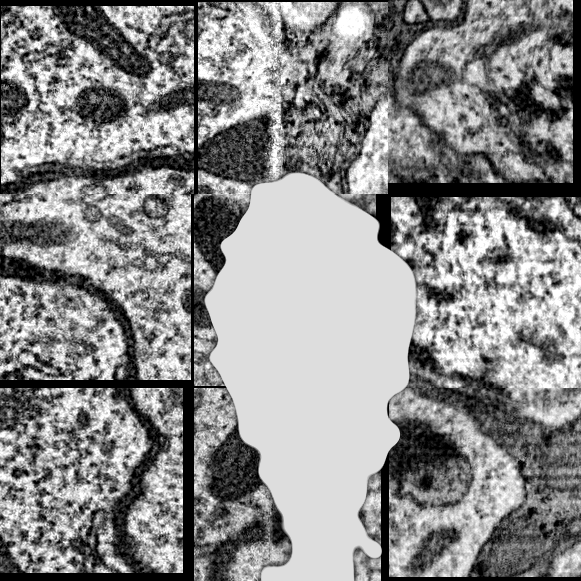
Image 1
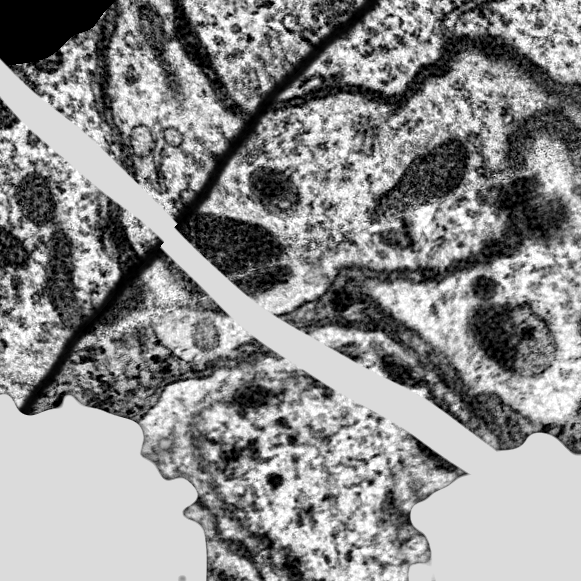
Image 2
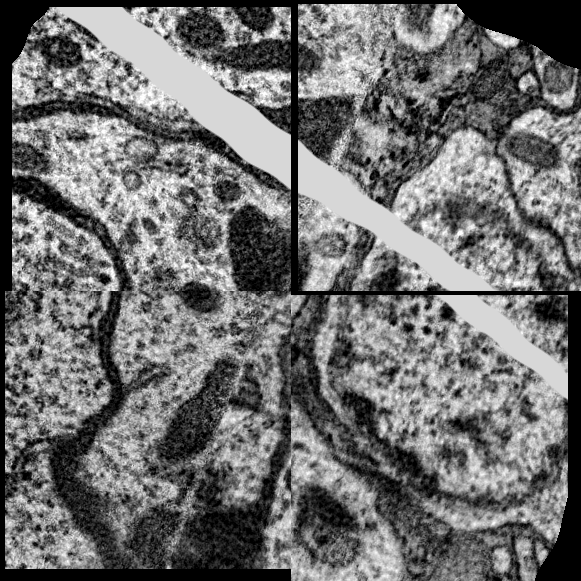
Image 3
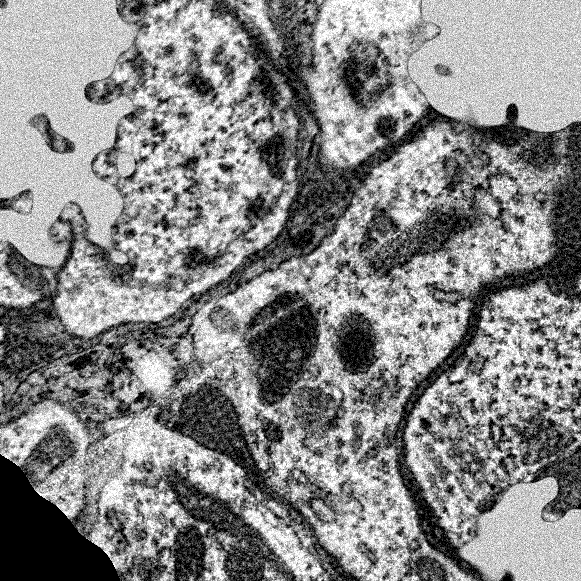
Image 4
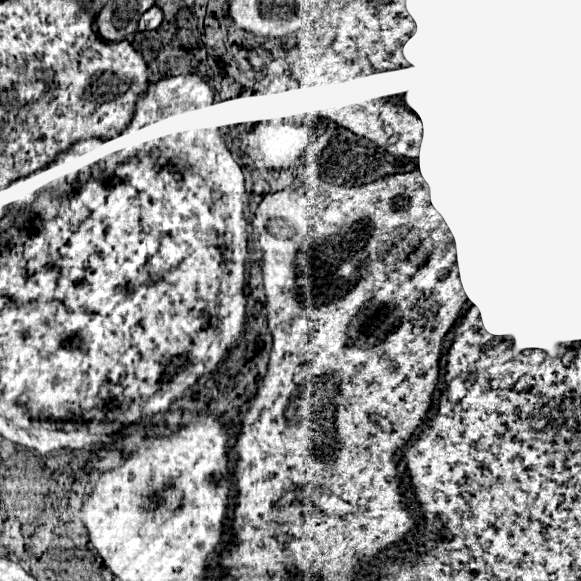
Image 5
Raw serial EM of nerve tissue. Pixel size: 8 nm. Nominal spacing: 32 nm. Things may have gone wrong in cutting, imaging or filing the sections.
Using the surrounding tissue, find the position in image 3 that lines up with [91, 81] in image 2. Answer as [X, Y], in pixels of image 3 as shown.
[85, 96]

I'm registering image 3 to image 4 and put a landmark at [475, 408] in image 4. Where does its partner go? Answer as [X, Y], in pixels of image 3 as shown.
[63, 299]

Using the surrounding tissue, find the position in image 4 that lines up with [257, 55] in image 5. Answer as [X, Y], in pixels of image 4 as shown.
[91, 396]

